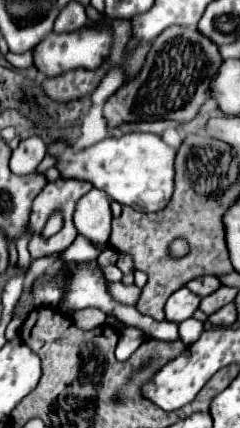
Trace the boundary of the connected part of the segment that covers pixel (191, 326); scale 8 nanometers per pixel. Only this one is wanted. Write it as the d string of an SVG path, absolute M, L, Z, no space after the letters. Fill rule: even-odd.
M187 319L187 321L183 321L183 323L179 323L179 335L181 335L181 341L189 347L191 343L195 343L197 339L199 339L199 335L203 333L203 329L205 329L205 325L203 325L203 321L197 321L197 319Z

